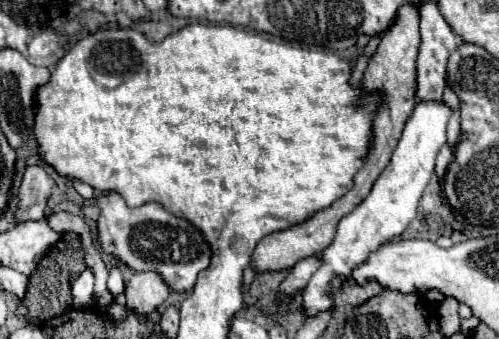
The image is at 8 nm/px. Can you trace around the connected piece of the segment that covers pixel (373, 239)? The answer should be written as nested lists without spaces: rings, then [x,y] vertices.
[[[419,102],[415,106],[399,138],[397,148],[391,154],[389,164],[375,180],[369,196],[349,216],[341,218],[333,242],[321,252],[321,266],[303,288],[305,316],[315,318],[321,312],[333,310],[335,300],[331,294],[331,282],[335,278],[347,278],[355,268],[369,260],[371,252],[377,252],[381,246],[401,236],[409,222],[415,218],[419,198],[435,168],[435,156],[439,148],[447,142],[445,128],[449,116],[451,108],[443,102]]]

